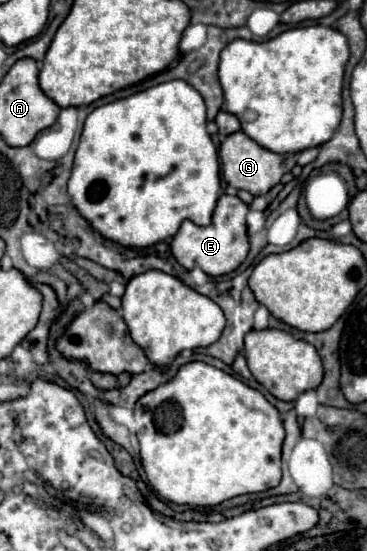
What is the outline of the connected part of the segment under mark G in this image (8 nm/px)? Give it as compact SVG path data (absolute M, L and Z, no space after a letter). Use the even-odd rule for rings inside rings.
M242 130L230 134L220 144L220 160L222 160L222 172L224 172L226 184L230 184L234 188L240 188L240 190L248 190L254 196L266 194L296 164L296 156L292 152L288 152L288 154L270 152L270 150L262 148L258 142L254 142L252 138L248 138Z

